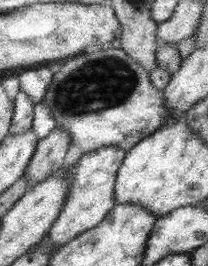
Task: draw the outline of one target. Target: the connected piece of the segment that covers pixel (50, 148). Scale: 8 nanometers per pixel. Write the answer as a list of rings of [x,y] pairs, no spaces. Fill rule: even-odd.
[[[58,126],[45,138],[37,141],[35,152],[25,170],[25,177],[31,181],[31,187],[51,177],[55,171],[63,169],[63,160],[68,156],[71,137]]]

